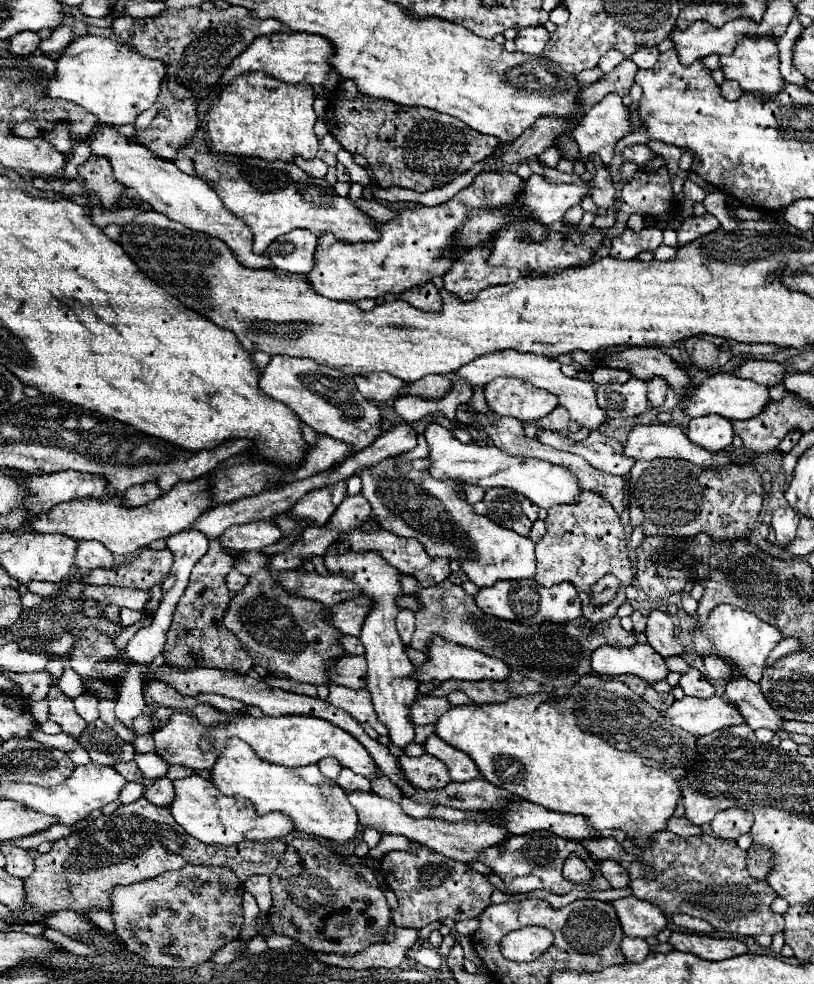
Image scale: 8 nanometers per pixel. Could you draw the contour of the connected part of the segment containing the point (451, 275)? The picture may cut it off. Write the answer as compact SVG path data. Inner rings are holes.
M480 244L460 256L452 264L452 268L442 276L444 288L448 294L460 298L462 302L470 302L476 294L488 286L510 284L516 282L518 276L540 276L540 272L520 272L508 268L492 268L486 266L486 258L490 256L490 244Z

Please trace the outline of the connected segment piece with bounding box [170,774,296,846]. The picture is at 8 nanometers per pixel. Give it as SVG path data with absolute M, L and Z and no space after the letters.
M188 776L184 780L174 782L176 798L170 806L170 812L174 820L196 840L204 844L222 844L232 846L242 840L280 840L292 834L296 828L292 824L292 818L284 812L268 812L268 814L256 814L256 808L248 804L244 796L224 796L210 780L204 780L200 776Z

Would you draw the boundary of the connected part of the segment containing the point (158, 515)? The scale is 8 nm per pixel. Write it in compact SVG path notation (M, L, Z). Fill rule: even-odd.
M194 480L176 484L168 492L164 492L160 498L140 506L140 508L124 508L122 498L114 496L108 502L100 500L76 500L70 504L60 504L60 508L54 508L46 514L34 514L32 528L36 532L68 532L68 536L76 540L96 540L104 544L112 554L124 556L132 554L136 550L142 550L150 546L158 538L174 536L176 532L182 532L190 528L190 524L204 514L204 506L208 506L208 480Z

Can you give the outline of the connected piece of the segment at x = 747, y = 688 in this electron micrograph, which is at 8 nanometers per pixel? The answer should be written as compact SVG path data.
M746 678L740 680L732 680L726 684L726 698L732 700L732 704L736 704L736 708L740 708L740 712L744 712L744 718L748 722L750 728L758 730L758 728L768 728L772 732L784 730L784 718L780 718L772 706L768 704L768 700L764 698L760 684L750 682Z

